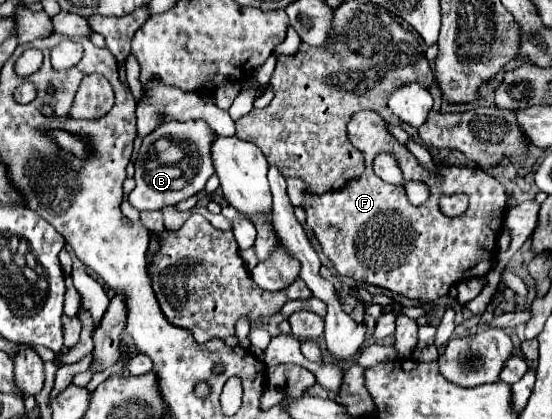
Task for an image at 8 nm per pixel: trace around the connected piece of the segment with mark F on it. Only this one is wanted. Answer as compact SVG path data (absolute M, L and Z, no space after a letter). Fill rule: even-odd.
M356 112L350 118L350 122L348 122L348 138L350 138L352 146L358 148L364 154L366 170L364 170L362 176L350 180L340 190L326 192L326 194L304 192L306 186L304 186L304 182L300 178L288 178L286 180L286 184L288 184L286 192L290 196L292 206L306 210L306 224L312 228L316 240L322 246L322 252L328 256L328 260L332 262L332 266L336 268L338 274L350 276L350 278L354 278L358 282L366 282L366 284L374 284L374 286L386 288L386 290L390 290L394 294L400 294L400 296L406 296L406 298L434 302L436 298L446 296L450 292L450 288L456 286L456 282L486 276L494 268L494 262L498 258L496 240L498 240L498 236L502 232L504 214L506 214L506 188L488 170L482 170L478 166L476 168L460 168L460 166L448 166L448 164L442 166L442 162L436 162L436 172L426 170L406 150L406 146L400 144L386 130L386 122L376 112ZM378 152L396 154L398 160L400 160L400 168L402 168L404 180L424 182L430 188L430 198L424 204L414 206L406 198L404 186L384 184L372 172L372 158ZM456 192L468 194L470 208L462 216L456 216L456 218L442 216L442 212L436 210L438 208L438 204L436 204L438 198L442 194L456 194ZM382 216L386 216L392 222L378 222Z

